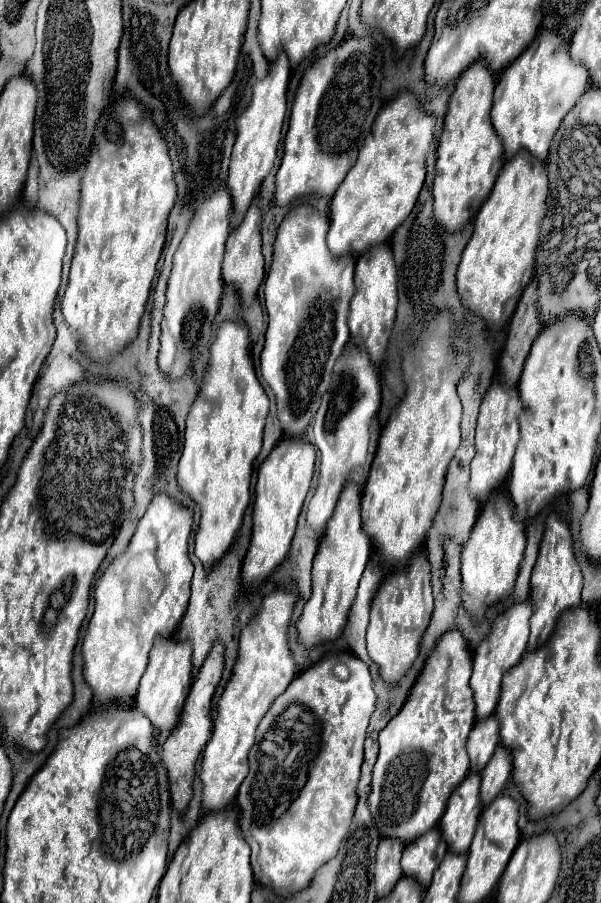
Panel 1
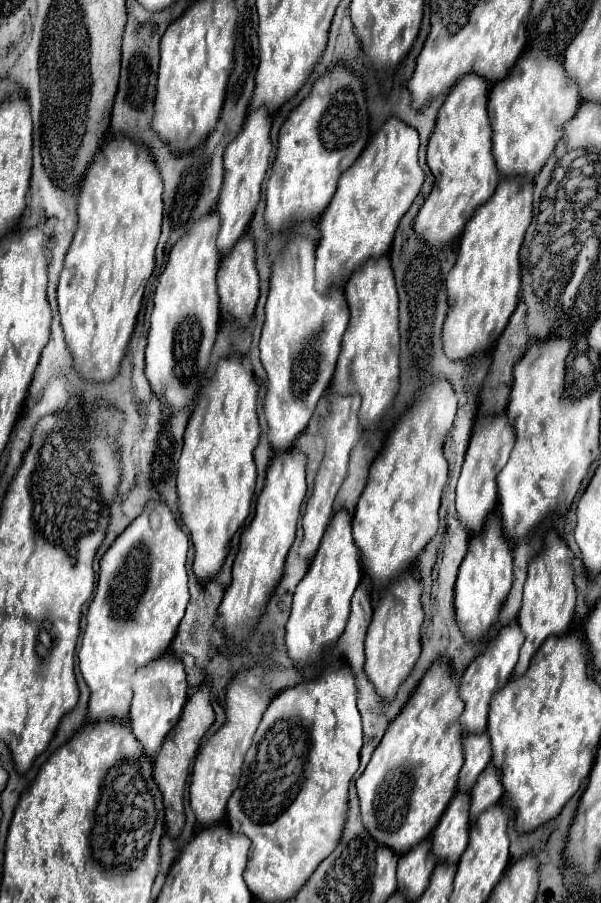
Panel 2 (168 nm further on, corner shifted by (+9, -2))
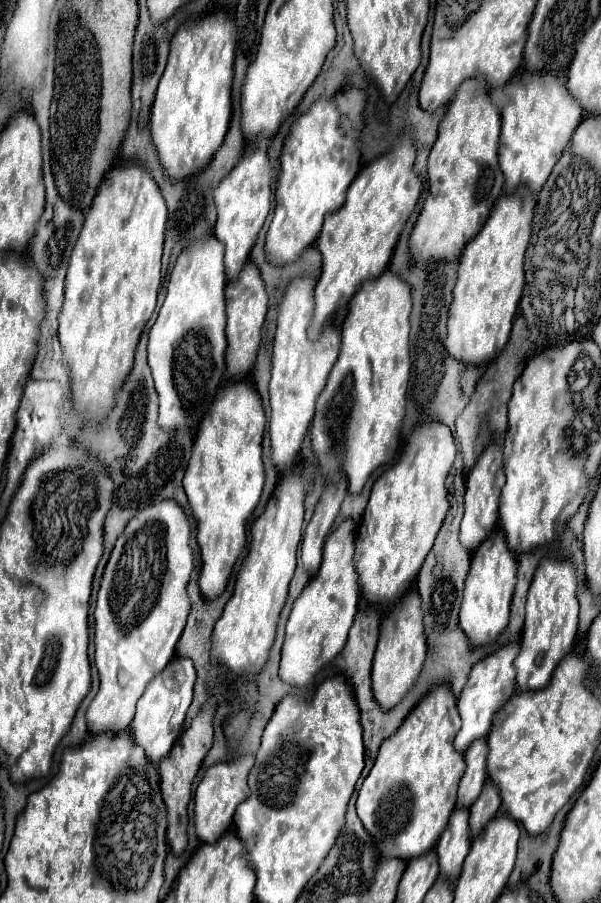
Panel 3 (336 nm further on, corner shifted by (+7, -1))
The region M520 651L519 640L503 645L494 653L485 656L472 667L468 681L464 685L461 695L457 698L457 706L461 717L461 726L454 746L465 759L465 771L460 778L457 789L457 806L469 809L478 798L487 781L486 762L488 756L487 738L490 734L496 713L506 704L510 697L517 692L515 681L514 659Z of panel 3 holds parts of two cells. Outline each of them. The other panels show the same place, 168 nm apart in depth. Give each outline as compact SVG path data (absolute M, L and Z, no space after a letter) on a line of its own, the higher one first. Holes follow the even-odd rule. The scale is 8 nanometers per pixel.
M514 640L473 665L468 681L466 681L461 695L457 698L461 726L456 738L454 738L454 746L458 752L465 752L473 741L488 738L496 713L499 712L500 708L503 708L514 692L517 692L514 659L519 651L519 640Z
M487 739L473 741L462 753L465 771L457 789L457 806L469 809L478 798L487 781L486 762L488 756Z

